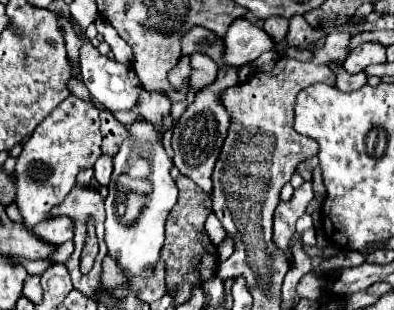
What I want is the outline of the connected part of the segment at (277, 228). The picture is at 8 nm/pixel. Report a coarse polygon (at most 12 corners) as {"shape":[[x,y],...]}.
{"shape":[[311,184],[295,190],[273,214],[273,242],[288,253],[295,222],[313,200]]}

